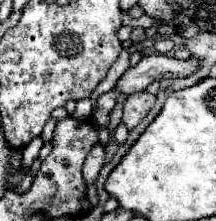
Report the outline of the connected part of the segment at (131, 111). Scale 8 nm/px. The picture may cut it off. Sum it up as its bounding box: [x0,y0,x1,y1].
[122,92,154,130]

